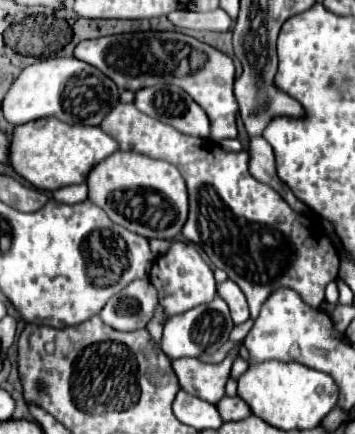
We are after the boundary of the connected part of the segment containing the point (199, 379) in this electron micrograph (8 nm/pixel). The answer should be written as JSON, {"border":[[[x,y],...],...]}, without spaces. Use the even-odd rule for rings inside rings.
{"border":[[[238,347],[232,349],[228,357],[218,365],[204,363],[200,359],[172,361],[174,372],[180,379],[180,389],[184,389],[190,395],[196,395],[202,401],[216,405],[218,399],[224,397],[224,385],[230,375],[230,367],[236,353],[238,353]]]}

